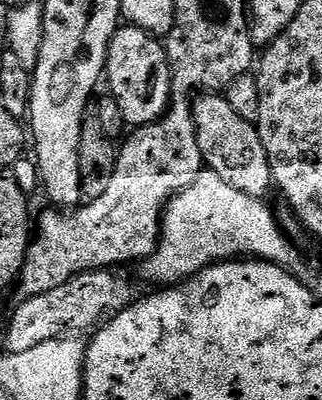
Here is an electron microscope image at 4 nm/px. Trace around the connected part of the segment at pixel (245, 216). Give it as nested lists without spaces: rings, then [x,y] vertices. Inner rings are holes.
[[[203,170],[187,190],[166,204],[161,217],[161,238],[157,249],[140,265],[142,274],[157,284],[153,286],[176,286],[207,266],[234,258],[265,260],[287,272],[301,274],[305,260],[300,250],[285,237],[286,229],[265,203],[264,199],[235,190],[235,186],[227,186],[219,174]]]

